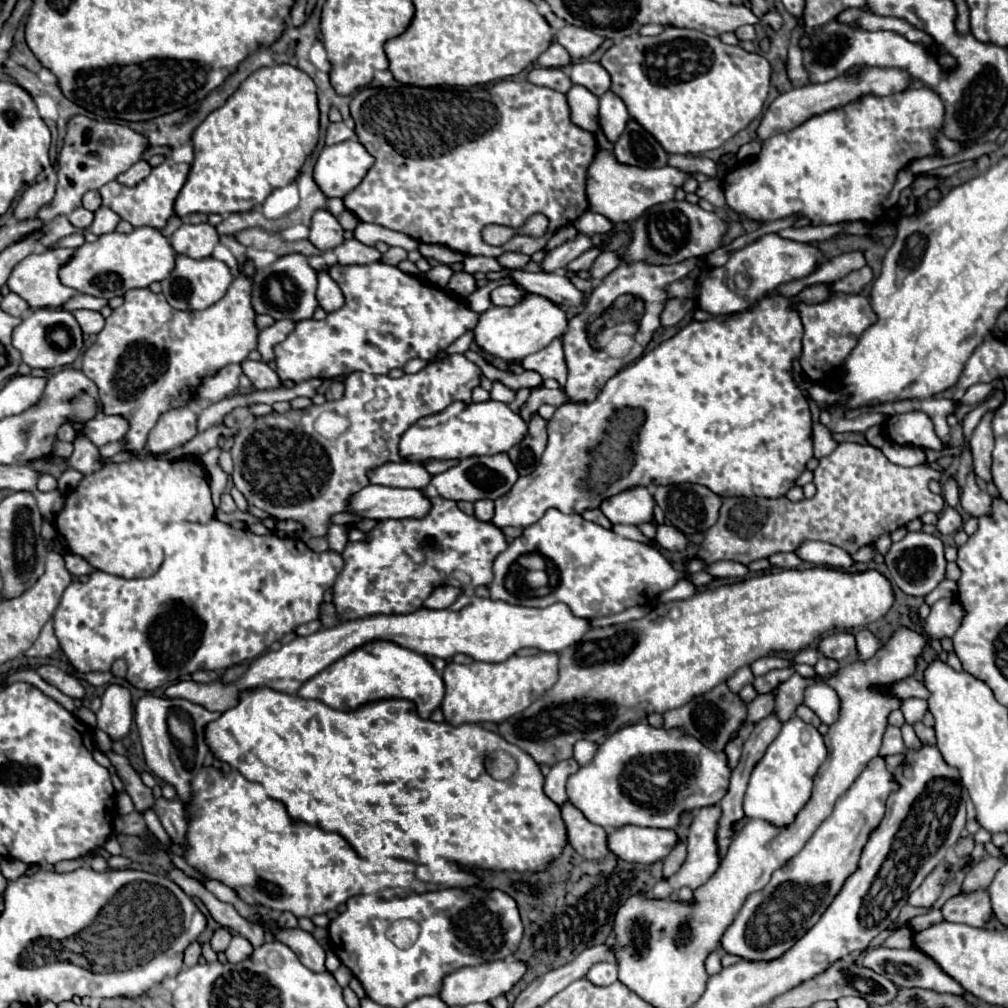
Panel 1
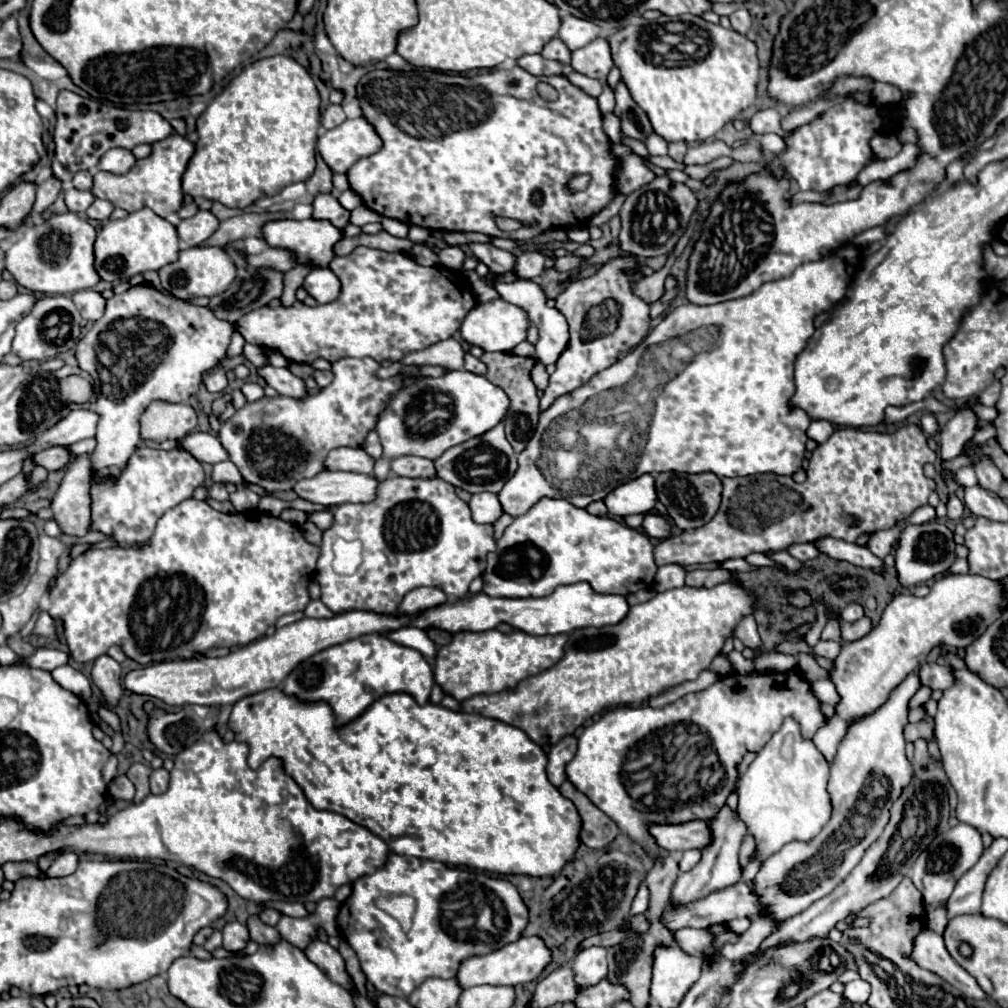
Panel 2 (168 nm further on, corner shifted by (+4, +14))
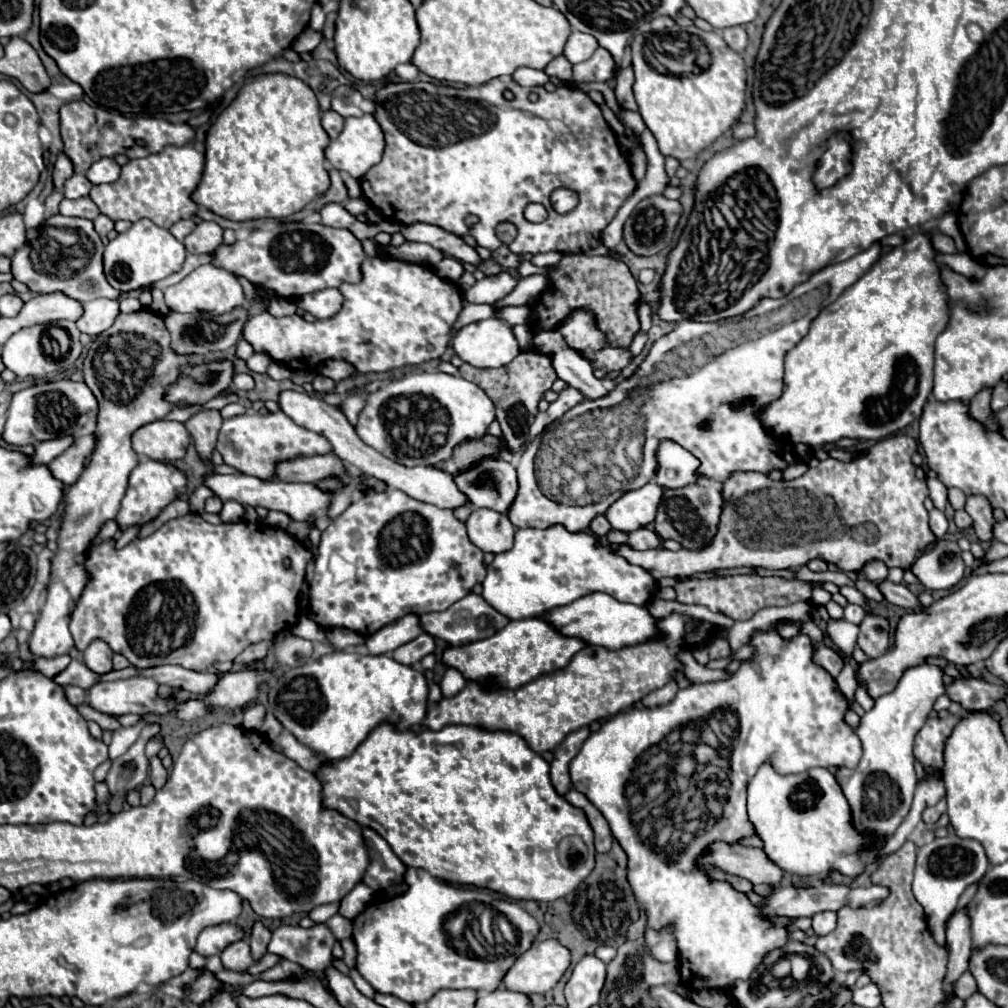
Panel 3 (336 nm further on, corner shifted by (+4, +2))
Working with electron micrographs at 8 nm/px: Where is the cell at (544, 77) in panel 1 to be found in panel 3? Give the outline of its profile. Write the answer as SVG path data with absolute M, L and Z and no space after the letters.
M520 67L514 71L514 81L522 87L536 87L536 85L546 85L550 81L550 77L544 71L538 69L530 69L530 67Z

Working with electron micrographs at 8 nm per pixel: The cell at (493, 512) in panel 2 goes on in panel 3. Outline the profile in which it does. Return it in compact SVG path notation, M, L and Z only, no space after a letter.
M474 509L466 521L470 541L484 553L508 551L514 543L516 527L508 517L492 509Z

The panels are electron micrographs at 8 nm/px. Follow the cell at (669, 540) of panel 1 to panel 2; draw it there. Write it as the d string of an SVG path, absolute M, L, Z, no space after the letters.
M646 513L642 529L652 539L666 539L666 537L670 537L670 523L662 515Z

